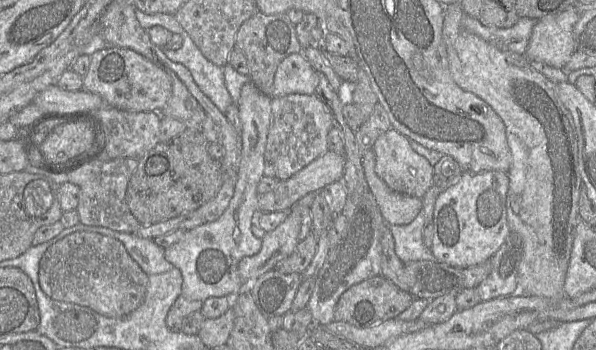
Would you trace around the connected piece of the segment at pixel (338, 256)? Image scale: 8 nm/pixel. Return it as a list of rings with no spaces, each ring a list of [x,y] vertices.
[[[371,191],[347,195],[342,214],[347,219],[347,229],[340,243],[330,250],[320,269],[307,308],[315,324],[327,325],[334,321],[334,310],[340,296],[353,285],[372,277],[381,276],[381,237],[385,222]]]

